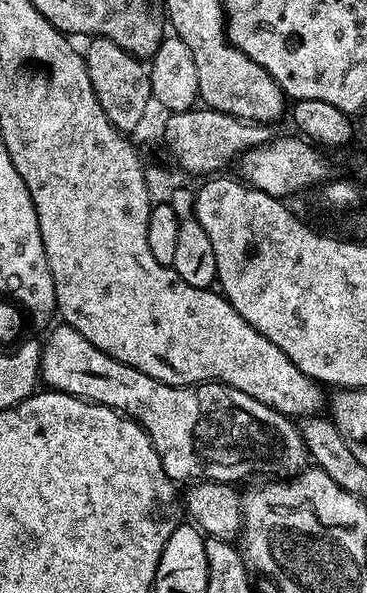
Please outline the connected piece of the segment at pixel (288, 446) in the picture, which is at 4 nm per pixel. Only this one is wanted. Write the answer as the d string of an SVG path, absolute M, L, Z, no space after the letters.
M54 326L48 332L49 340L44 340L40 382L46 388L110 407L112 411L134 419L147 433L147 437L151 437L151 445L155 445L155 453L159 453L159 461L163 461L163 469L169 479L241 485L244 479L253 479L256 475L265 475L261 477L269 481L284 481L306 470L305 442L301 440L301 432L292 418L272 411L267 405L255 401L255 397L247 397L247 393L239 393L239 389L227 387L224 383L172 387L163 381L155 381L155 377L147 377L147 373L139 373L139 369L123 361L115 361L115 357L91 345L91 341L87 341L87 337L83 337L83 333L73 327L60 326Z

